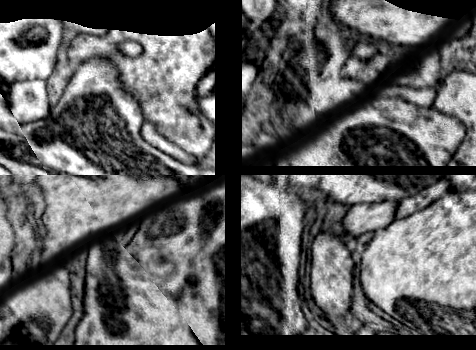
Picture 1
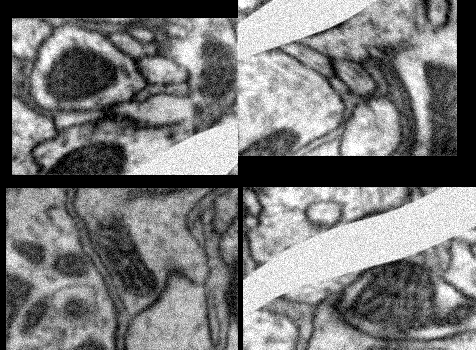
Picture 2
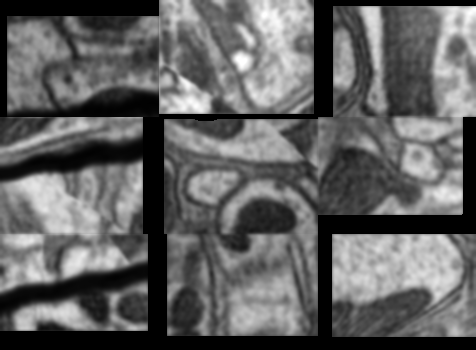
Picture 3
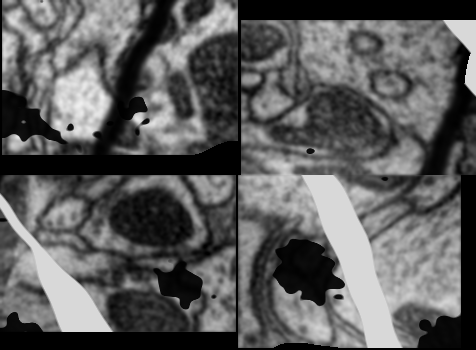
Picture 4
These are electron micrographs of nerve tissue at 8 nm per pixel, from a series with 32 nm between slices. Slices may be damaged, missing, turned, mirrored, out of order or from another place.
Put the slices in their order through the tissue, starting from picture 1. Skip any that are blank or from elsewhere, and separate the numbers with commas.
1, 3, 2, 4

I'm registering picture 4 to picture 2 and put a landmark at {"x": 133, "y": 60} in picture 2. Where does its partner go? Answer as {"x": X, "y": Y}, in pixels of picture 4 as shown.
{"x": 93, "y": 204}

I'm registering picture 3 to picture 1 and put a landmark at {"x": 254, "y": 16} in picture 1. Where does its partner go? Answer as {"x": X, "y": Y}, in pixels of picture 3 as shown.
{"x": 227, "y": 2}

